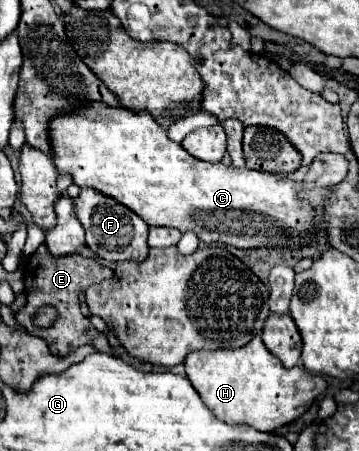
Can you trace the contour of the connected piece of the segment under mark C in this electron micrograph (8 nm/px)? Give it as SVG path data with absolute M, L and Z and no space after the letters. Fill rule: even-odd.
M86 104L82 112L58 116L50 120L50 144L54 144L52 160L58 174L70 174L80 188L92 188L118 200L136 212L148 226L168 226L180 232L194 232L202 242L222 242L242 250L260 246L280 246L288 242L304 242L310 234L314 210L300 196L300 182L292 182L278 174L254 172L250 168L234 168L210 164L190 156L180 144L172 142L148 112L130 112L128 108L110 108L106 104Z

